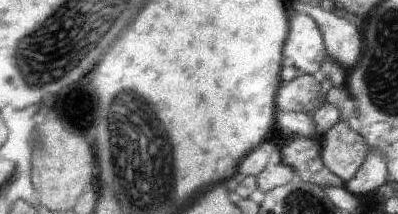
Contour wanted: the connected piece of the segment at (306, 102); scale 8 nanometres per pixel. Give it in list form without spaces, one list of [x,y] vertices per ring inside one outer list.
[[[300,74],[278,89],[277,109],[281,112],[311,114],[326,102],[319,91],[320,82],[311,74]]]

